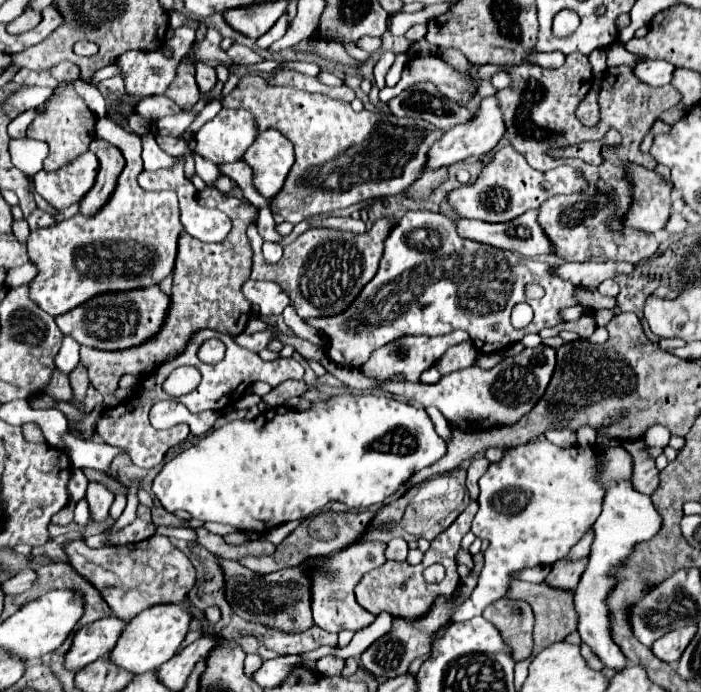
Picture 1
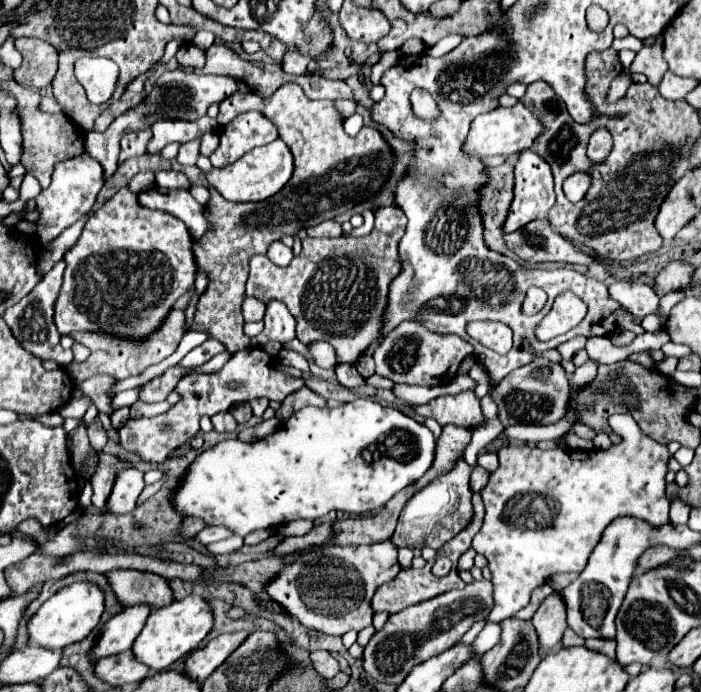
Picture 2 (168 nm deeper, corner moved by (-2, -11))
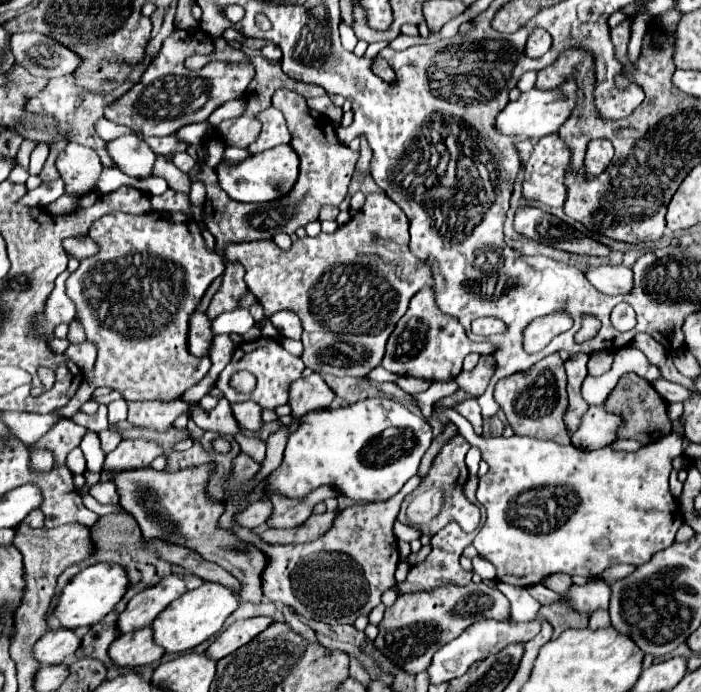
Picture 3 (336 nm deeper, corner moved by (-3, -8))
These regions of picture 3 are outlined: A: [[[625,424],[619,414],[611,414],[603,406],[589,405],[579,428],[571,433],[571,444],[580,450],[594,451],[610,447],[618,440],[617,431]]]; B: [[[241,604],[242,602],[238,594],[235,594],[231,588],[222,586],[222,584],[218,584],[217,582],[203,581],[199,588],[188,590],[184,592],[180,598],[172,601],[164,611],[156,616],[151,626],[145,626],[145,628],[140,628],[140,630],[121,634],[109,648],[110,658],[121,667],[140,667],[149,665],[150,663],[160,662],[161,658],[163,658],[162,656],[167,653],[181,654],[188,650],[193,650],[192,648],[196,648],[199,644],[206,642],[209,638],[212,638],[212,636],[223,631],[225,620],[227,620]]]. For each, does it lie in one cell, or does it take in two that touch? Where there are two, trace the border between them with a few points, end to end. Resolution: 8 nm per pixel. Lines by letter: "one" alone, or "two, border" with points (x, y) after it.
A: one
B: two, border (151, 626), (153, 641), (166, 653)

